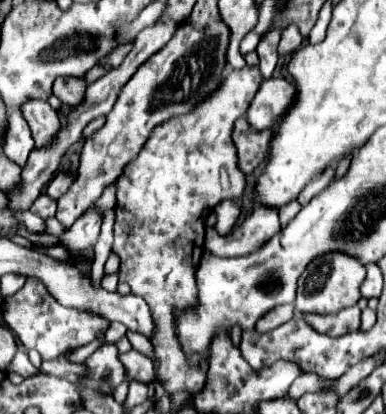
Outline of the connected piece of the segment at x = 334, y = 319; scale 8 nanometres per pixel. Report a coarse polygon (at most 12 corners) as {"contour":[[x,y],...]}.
{"contour":[[360,308],[338,314],[302,314],[302,318],[328,336],[360,328]]}

